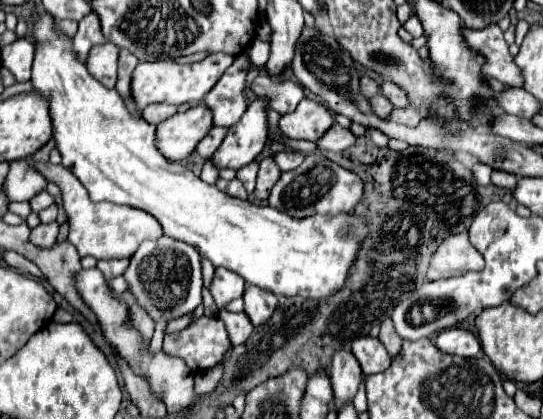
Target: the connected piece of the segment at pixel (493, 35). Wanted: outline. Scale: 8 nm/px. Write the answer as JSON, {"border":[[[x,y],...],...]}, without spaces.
{"border":[[[498,25],[486,29],[468,29],[464,31],[466,41],[470,47],[480,51],[486,57],[484,73],[510,85],[510,87],[524,87],[524,75],[520,67],[514,63],[514,57],[508,51],[508,43],[502,37],[502,29]]]}

